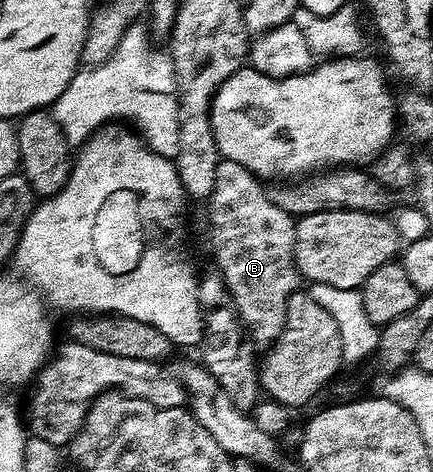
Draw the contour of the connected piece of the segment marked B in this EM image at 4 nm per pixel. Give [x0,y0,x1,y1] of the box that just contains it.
[205,158,301,349]

